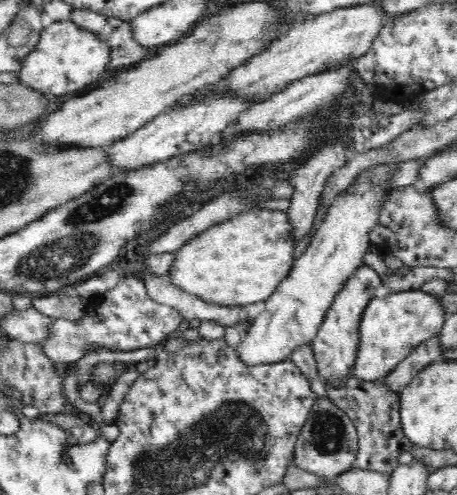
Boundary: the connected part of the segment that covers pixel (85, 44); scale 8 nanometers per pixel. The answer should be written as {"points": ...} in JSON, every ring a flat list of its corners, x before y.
{"points":[[70,20,51,23,42,30,39,44,33,52,23,59,23,67,19,71,21,83,53,95,75,94,83,90,102,79,109,68,112,46,101,38]]}

